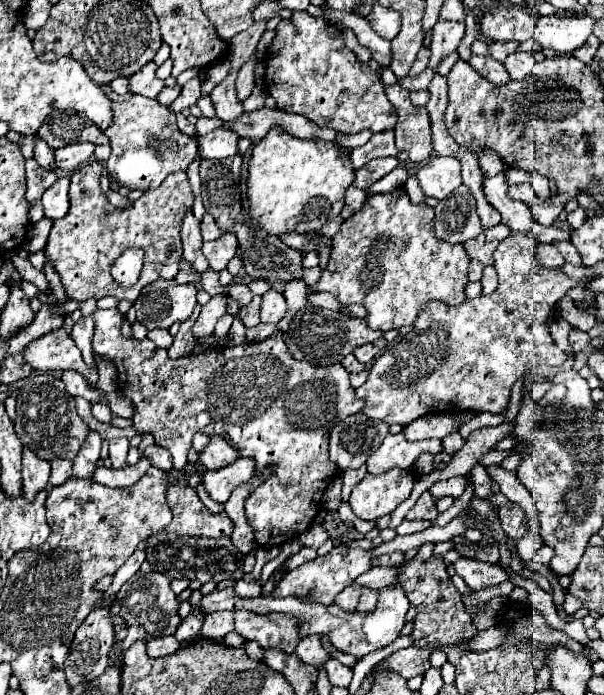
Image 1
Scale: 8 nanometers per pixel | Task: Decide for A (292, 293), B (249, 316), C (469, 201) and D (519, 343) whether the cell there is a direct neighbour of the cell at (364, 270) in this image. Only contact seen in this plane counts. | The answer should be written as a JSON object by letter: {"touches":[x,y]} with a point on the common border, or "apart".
{"A":{"touches":[372,327]},"B":"apart","C":{"touches":[437,237]},"D":{"touches":[437,301]}}

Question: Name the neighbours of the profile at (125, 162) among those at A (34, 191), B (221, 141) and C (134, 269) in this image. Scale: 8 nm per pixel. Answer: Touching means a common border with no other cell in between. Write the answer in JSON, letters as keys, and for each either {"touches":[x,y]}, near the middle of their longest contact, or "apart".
{"A":"apart","B":{"touches":[198,148]},"C":"apart"}

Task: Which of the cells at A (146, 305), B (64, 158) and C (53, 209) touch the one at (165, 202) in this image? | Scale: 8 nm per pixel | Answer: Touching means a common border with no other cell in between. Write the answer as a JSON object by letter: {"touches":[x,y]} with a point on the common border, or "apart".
{"A":{"touches":[150,283]},"B":{"touches":[82,164]},"C":{"touches":[68,201]}}

